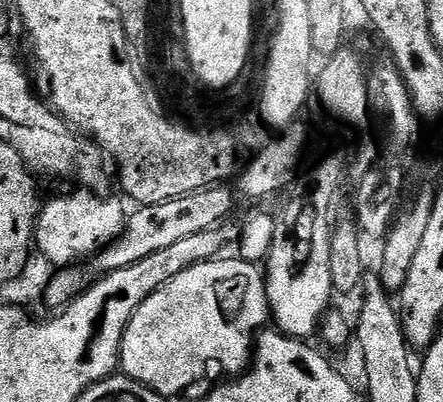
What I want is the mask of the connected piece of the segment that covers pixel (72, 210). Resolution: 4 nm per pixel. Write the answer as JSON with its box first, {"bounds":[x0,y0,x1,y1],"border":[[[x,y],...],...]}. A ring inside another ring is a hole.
{"bounds":[36,190,127,268],"border":[[[74,190],[71,194],[52,199],[47,206],[45,203],[36,223],[37,249],[56,268],[70,268],[82,264],[78,262],[84,261],[86,257],[89,259],[97,255],[103,246],[109,246],[126,231],[127,203],[121,197],[118,198],[101,198],[90,190]]]}

